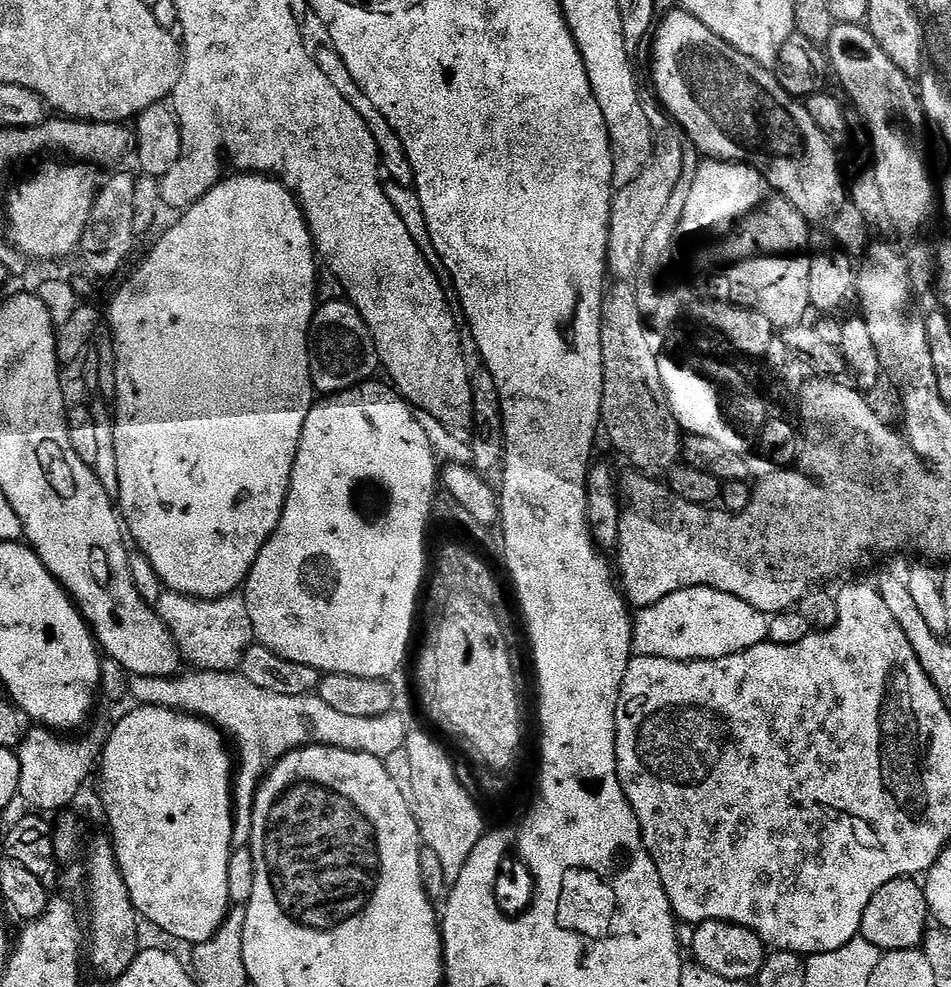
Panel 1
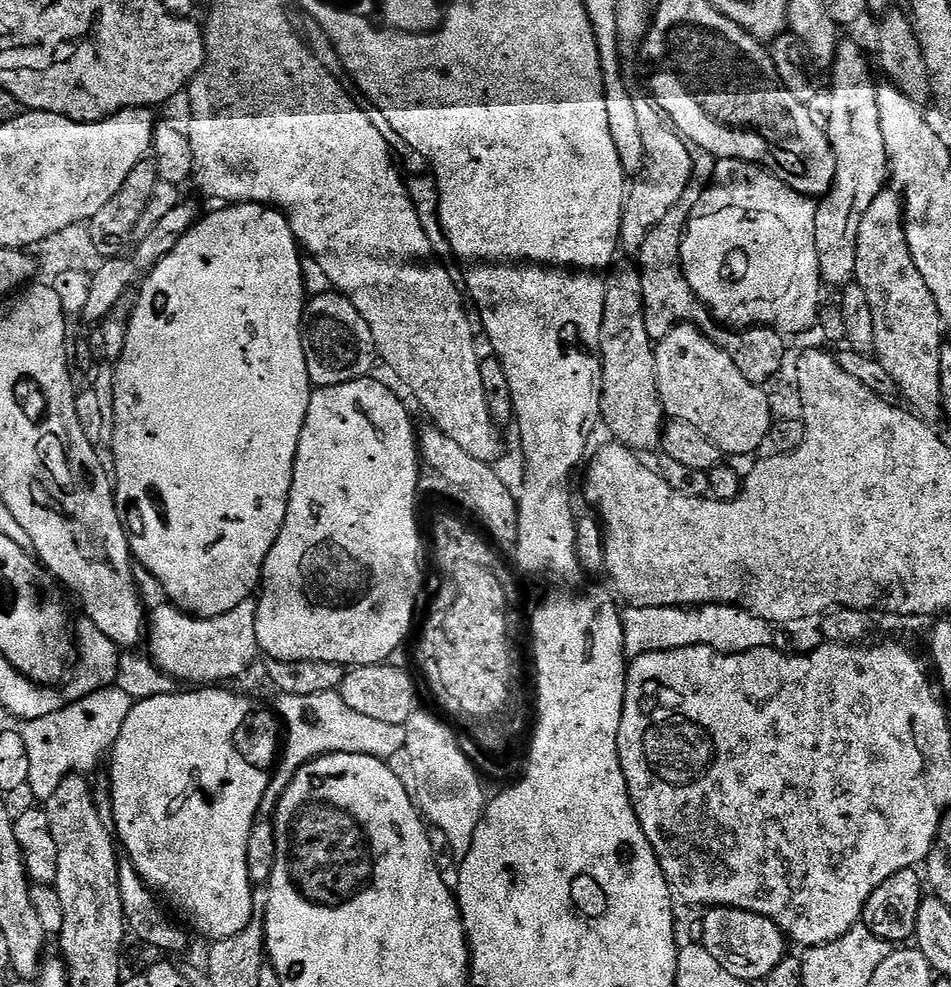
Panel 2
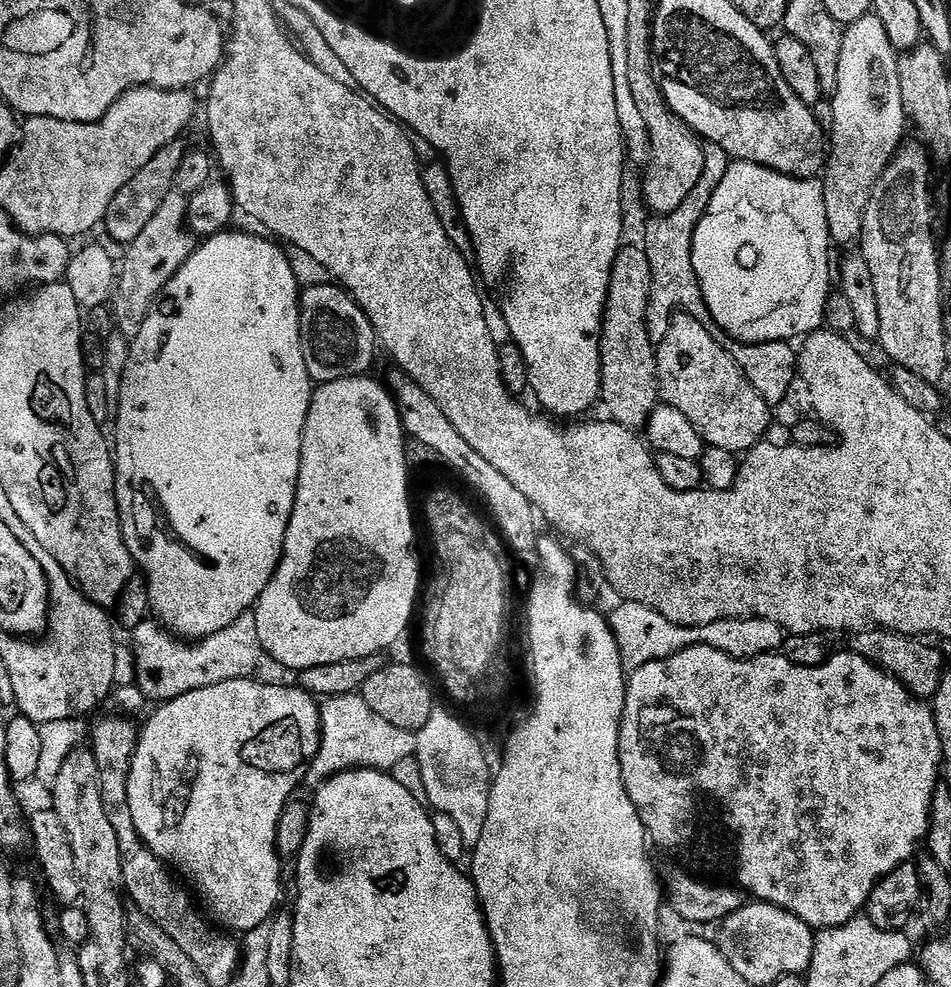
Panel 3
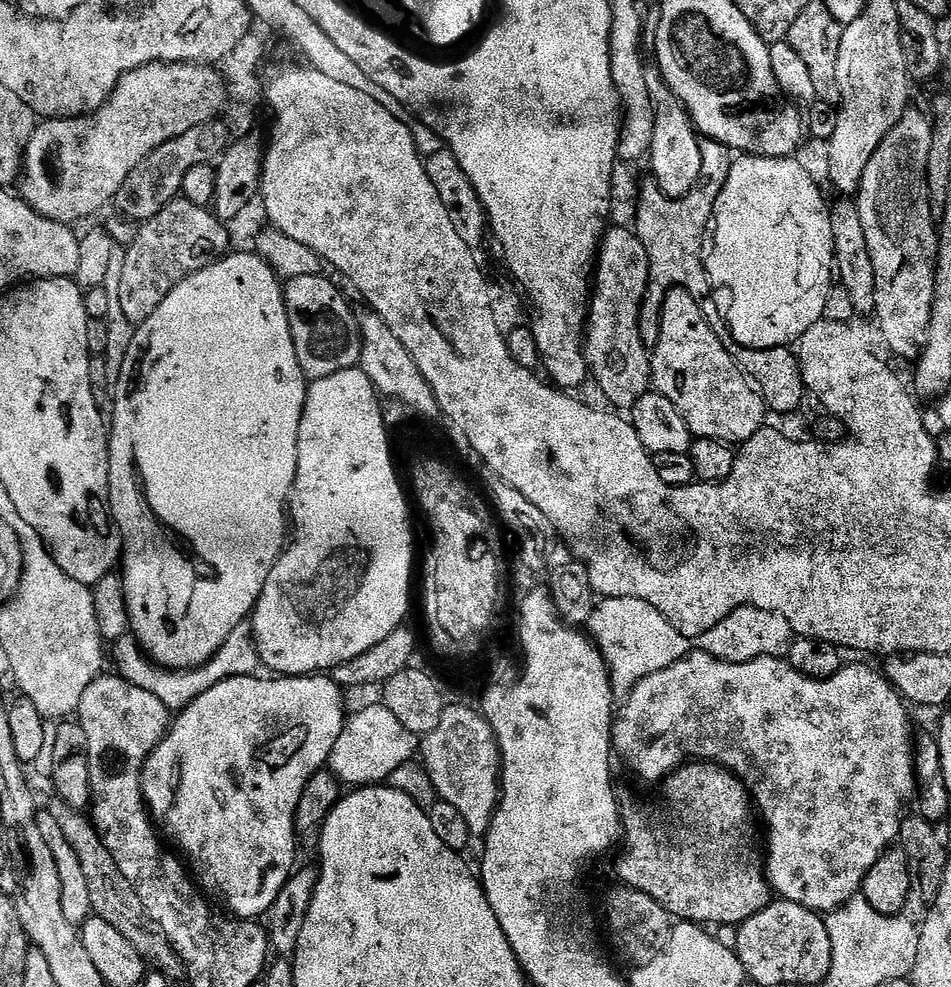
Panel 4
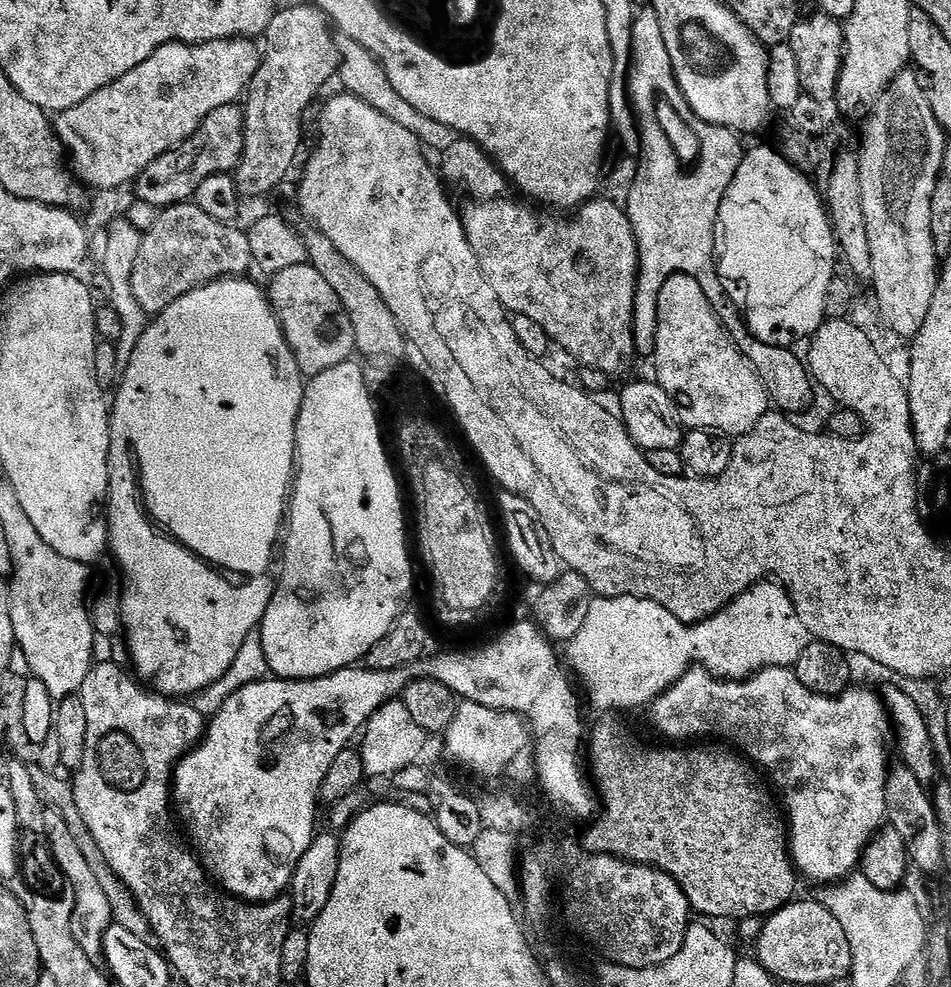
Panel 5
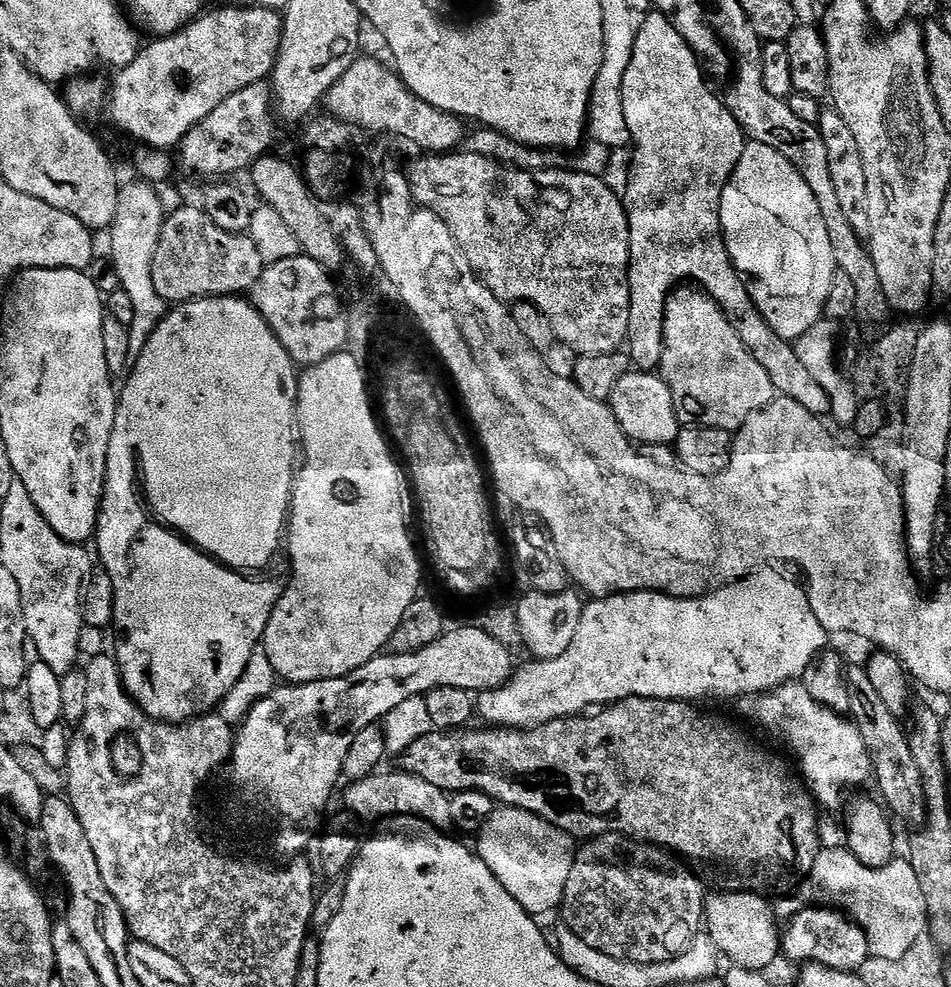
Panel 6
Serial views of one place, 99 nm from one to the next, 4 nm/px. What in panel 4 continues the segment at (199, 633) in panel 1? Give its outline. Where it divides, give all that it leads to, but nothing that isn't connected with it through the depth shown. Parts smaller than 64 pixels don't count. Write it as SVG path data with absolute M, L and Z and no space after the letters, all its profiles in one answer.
M237 630L211 660L187 670L164 667L148 652L142 650L141 645L132 638L115 641L114 648L116 648L116 660L120 663L119 675L134 686L142 686L142 690L154 694L169 710L189 708L198 698L202 698L202 694L206 694L206 690L218 686L231 676L251 676L258 668L256 642L253 633L248 630Z

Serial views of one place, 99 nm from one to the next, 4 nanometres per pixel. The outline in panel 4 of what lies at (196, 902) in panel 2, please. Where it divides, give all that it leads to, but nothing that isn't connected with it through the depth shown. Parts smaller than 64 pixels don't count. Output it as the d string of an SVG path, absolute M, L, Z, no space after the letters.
M260 674L251 676L231 676L228 680L222 681L218 686L206 690L202 698L198 698L189 708L183 709L180 716L175 717L174 723L168 731L164 741L155 748L151 758L148 760L148 767L144 769L144 799L148 811L162 825L163 831L176 839L176 844L181 848L179 851L190 861L191 867L196 867L195 875L202 881L203 887L217 888L224 895L228 903L227 911L231 915L242 920L256 920L264 918L272 911L272 907L278 902L278 898L284 892L284 887L290 883L296 864L296 844L298 845L298 831L296 828L296 811L300 805L302 794L306 786L317 772L321 771L328 763L334 746L340 735L344 733L346 715L344 716L344 696L341 685L332 681L331 675L313 674L310 676L281 676L279 678L268 678L263 680Z

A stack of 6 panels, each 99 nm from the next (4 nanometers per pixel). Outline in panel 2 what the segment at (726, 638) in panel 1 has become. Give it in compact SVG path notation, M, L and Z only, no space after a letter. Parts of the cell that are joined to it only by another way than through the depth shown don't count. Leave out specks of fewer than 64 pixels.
M701 604L691 608L633 608L625 607L622 612L624 631L624 655L635 658L647 652L678 650L686 646L710 646L719 652L749 652L759 648L771 648L773 625L733 604Z

